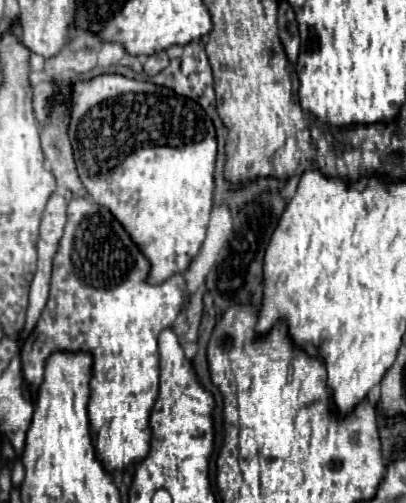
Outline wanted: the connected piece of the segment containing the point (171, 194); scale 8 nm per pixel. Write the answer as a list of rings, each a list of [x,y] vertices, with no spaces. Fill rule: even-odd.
[[[100,74],[94,76],[92,80],[84,80],[84,82],[76,82],[72,86],[72,106],[70,106],[70,144],[72,144],[72,152],[74,152],[74,162],[76,162],[76,170],[78,176],[84,184],[84,188],[88,190],[88,194],[102,206],[106,206],[116,220],[126,228],[126,232],[132,236],[132,240],[140,246],[140,250],[144,252],[144,256],[150,260],[152,270],[148,276],[150,284],[160,284],[166,282],[172,274],[176,272],[184,272],[186,266],[192,262],[192,258],[198,254],[204,236],[206,236],[206,228],[208,228],[208,218],[210,218],[210,210],[212,210],[212,194],[214,194],[214,172],[216,163],[216,133],[212,120],[208,118],[208,114],[204,112],[204,108],[198,102],[192,102],[190,98],[178,96],[174,90],[152,84],[152,82],[140,82],[140,80],[132,80],[126,78],[122,74]],[[132,146],[140,146],[138,148],[138,156],[132,156]]]

